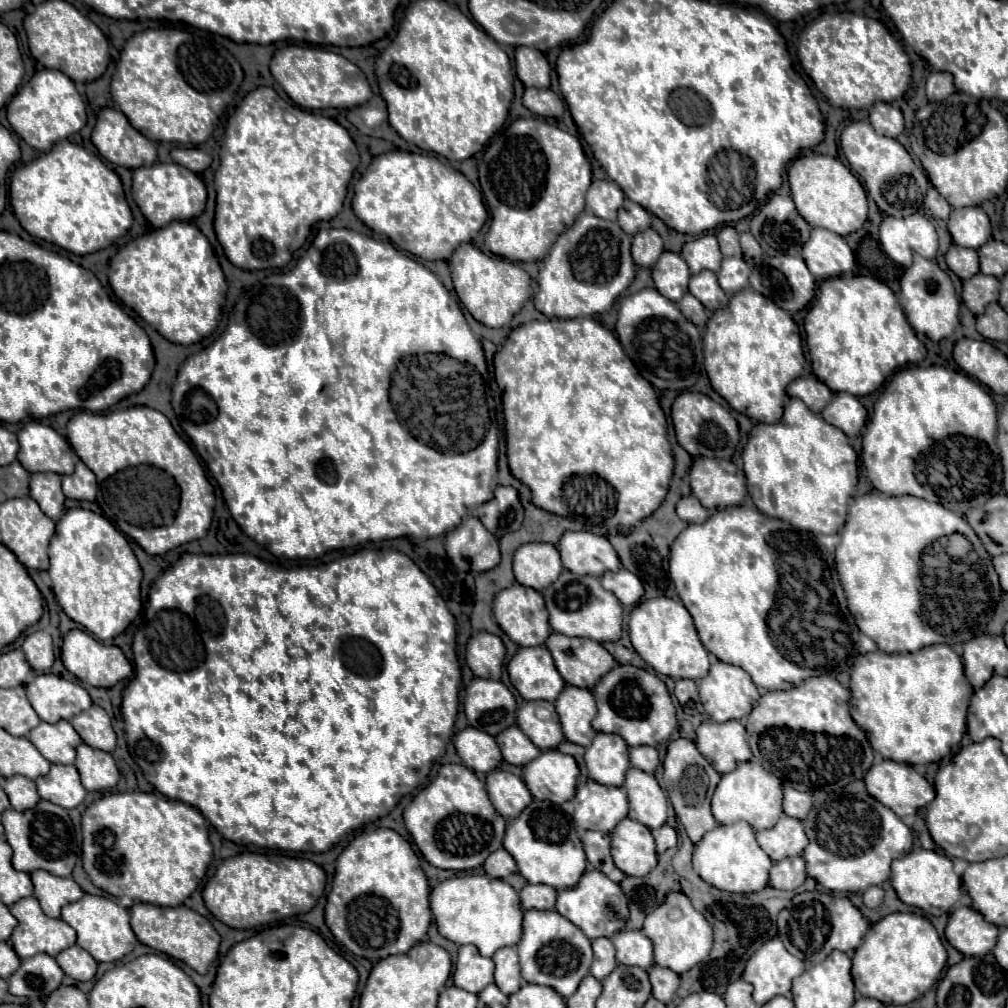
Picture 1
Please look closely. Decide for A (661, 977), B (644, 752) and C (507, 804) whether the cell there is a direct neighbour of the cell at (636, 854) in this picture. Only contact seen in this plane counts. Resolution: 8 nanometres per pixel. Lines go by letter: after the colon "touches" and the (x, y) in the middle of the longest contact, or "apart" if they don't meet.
A: apart
B: apart
C: apart

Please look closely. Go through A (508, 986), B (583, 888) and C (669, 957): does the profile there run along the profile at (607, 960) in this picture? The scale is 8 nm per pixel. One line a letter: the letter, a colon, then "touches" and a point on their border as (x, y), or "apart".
A: apart
B: touches (601, 936)
C: apart

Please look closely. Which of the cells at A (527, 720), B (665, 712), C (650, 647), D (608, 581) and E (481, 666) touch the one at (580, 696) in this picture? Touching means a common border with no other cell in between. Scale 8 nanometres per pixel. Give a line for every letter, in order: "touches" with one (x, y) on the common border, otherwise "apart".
A: touches (559, 720)
B: touches (596, 708)
C: apart
D: apart
E: apart

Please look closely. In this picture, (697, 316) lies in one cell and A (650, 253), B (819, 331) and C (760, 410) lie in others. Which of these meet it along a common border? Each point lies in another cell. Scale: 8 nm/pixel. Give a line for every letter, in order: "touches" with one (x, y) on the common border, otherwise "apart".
A: apart
B: apart
C: touches (706, 321)

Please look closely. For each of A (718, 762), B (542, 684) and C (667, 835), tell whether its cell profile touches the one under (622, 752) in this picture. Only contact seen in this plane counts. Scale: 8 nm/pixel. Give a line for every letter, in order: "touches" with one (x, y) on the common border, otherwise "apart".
A: apart
B: apart
C: apart

